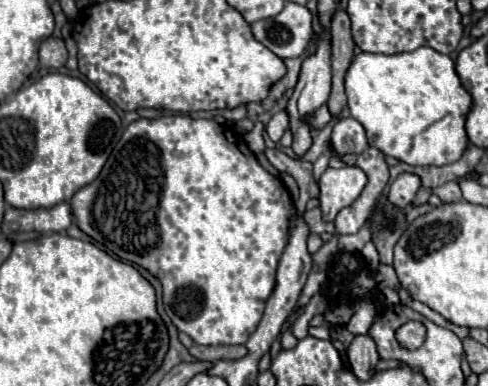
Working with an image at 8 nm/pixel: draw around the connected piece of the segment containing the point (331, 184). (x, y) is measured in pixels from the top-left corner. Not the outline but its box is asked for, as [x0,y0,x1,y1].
[319,166,367,220]

